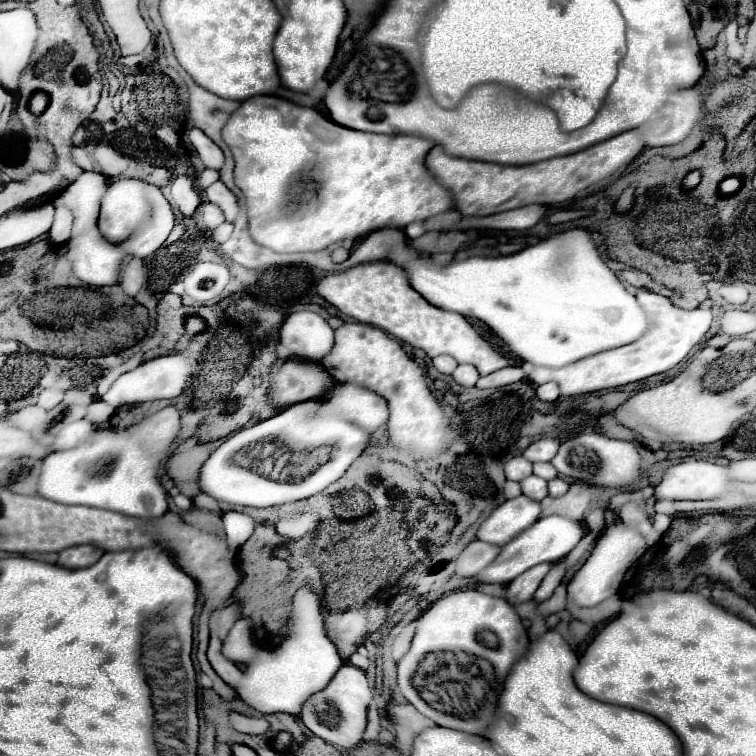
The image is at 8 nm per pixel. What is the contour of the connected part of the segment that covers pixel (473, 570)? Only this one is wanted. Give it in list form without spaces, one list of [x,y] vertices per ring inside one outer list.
[[[471,542],[461,556],[457,558],[457,576],[477,576],[483,568],[487,568],[497,554],[501,552],[501,546],[487,544],[487,542]]]

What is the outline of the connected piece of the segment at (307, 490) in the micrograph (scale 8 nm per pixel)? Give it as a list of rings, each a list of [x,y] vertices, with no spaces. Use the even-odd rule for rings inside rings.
[[[319,400],[315,402],[299,402],[285,410],[281,410],[277,416],[257,422],[251,428],[243,428],[237,434],[229,436],[201,466],[199,470],[199,488],[203,494],[215,498],[217,502],[247,506],[247,504],[285,504],[293,500],[309,498],[317,492],[323,492],[327,486],[337,482],[345,470],[361,456],[363,448],[367,446],[369,434],[361,430],[359,426],[353,426],[351,422],[323,412],[323,406]],[[293,452],[309,452],[309,458],[317,466],[313,466],[313,472],[305,476],[299,482],[283,482],[273,480],[267,476],[261,476],[249,468],[243,468],[239,464],[251,464],[251,466],[279,466],[279,464],[293,464],[293,458],[285,456],[287,460],[281,460],[281,454]]]

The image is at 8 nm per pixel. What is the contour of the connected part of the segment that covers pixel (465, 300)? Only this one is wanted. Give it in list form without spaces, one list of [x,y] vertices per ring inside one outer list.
[[[569,230],[509,256],[471,256],[453,260],[445,266],[437,264],[433,256],[421,256],[421,252],[411,246],[393,250],[387,260],[405,270],[413,290],[417,290],[429,304],[485,322],[519,358],[537,366],[565,366],[577,358],[635,342],[647,330],[647,314],[637,298],[629,294],[607,268],[587,230]]]

